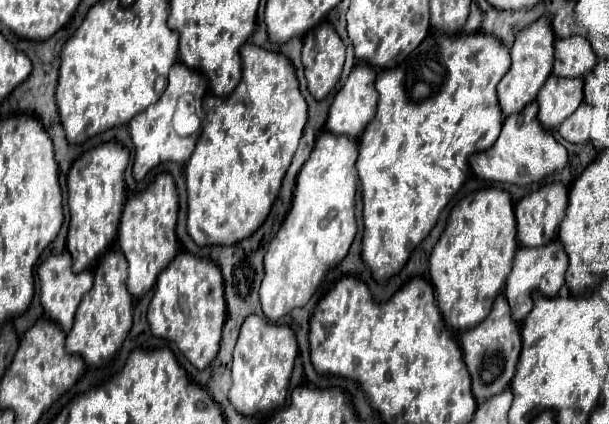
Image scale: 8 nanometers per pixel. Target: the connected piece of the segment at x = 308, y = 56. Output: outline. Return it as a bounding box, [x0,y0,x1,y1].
[302,22,346,100]

